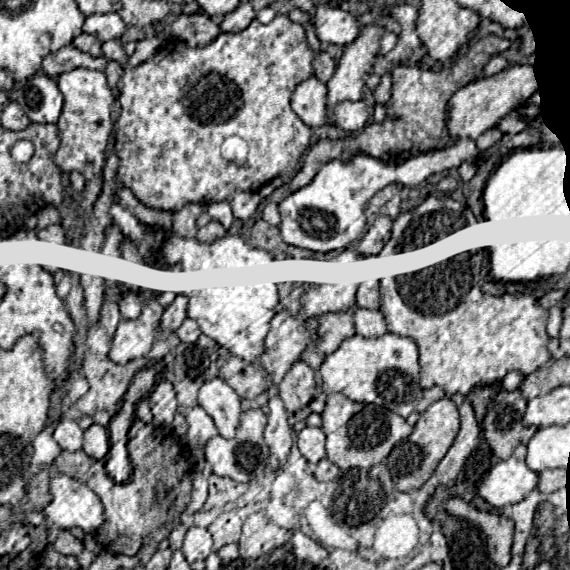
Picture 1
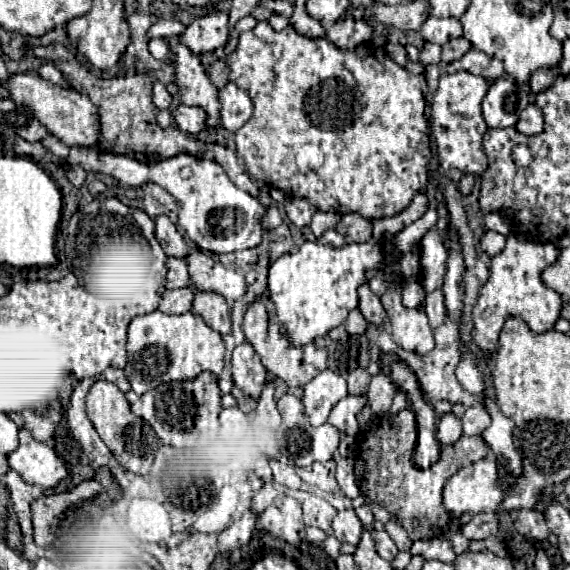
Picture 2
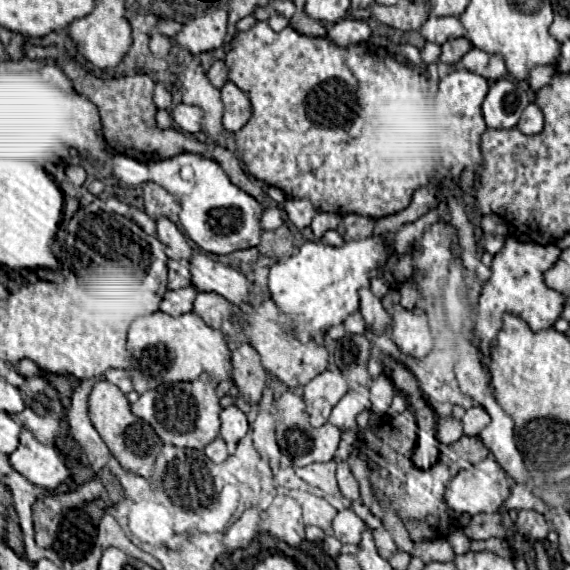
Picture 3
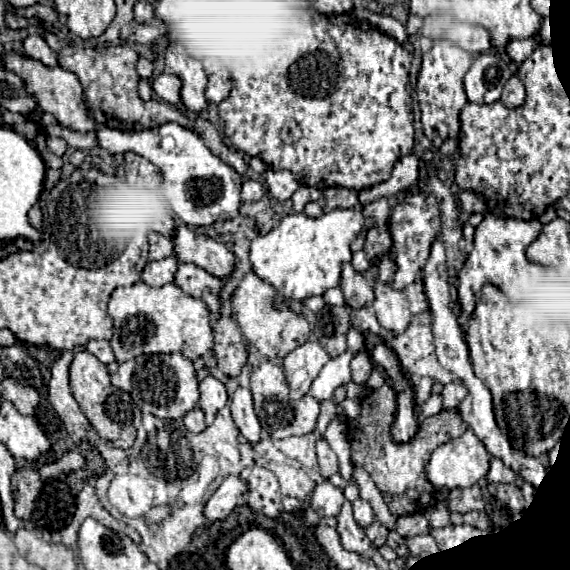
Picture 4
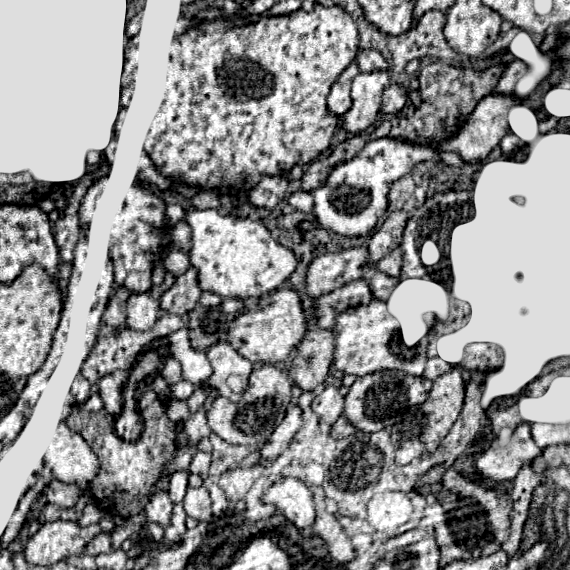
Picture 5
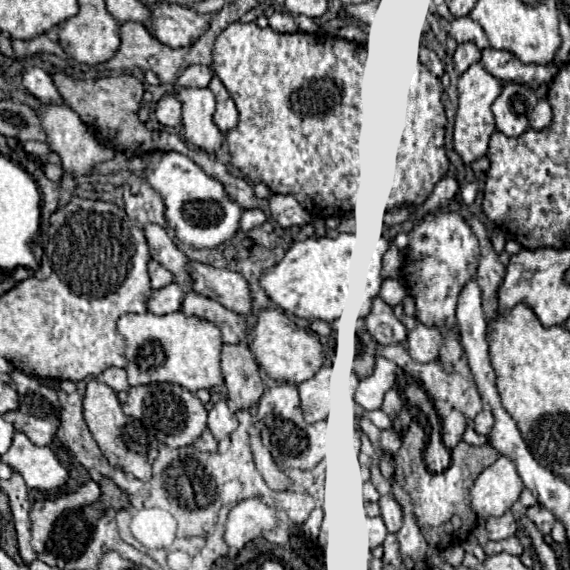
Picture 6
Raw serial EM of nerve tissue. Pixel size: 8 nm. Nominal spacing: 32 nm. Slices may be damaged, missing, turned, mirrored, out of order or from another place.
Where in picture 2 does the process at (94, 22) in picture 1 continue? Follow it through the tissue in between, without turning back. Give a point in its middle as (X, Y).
(437, 30)

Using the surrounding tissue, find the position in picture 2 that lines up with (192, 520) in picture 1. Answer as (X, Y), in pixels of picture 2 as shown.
(351, 503)

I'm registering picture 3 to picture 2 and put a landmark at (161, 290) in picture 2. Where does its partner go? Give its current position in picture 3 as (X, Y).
(161, 290)

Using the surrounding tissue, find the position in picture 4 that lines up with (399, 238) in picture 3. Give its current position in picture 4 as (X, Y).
(380, 211)

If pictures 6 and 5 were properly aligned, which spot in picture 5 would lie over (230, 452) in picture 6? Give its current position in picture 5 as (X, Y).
(316, 434)

